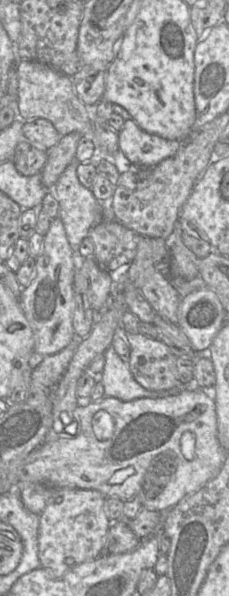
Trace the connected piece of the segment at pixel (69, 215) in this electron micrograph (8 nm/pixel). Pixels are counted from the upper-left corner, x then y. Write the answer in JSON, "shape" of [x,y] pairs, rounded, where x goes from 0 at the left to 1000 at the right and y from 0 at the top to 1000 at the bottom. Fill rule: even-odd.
{"shape":[[[323,268],[262,294],[240,310],[210,320],[258,342],[266,367],[297,406],[328,426],[332,440],[354,435],[345,414],[389,386],[441,369],[441,339],[406,327],[402,319],[362,312],[336,297],[336,277]]]}

